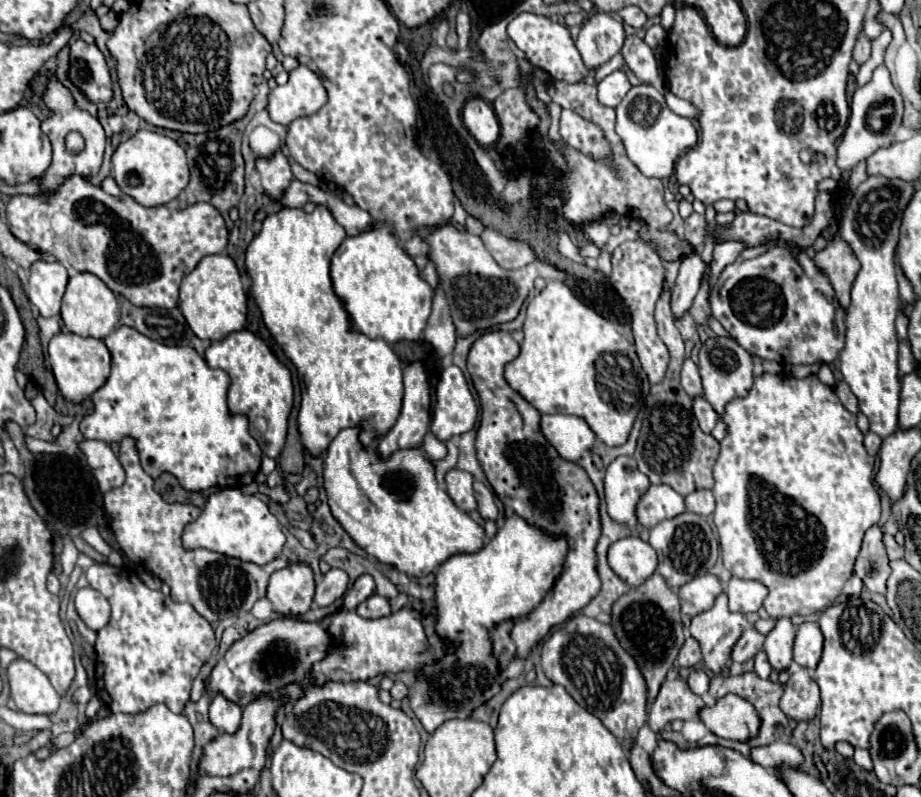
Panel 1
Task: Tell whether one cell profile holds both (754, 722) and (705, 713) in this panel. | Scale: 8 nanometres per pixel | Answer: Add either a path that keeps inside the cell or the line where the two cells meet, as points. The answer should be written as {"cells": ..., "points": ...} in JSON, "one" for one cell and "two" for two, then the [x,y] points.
{"cells":"one","points":[[741,716]]}

